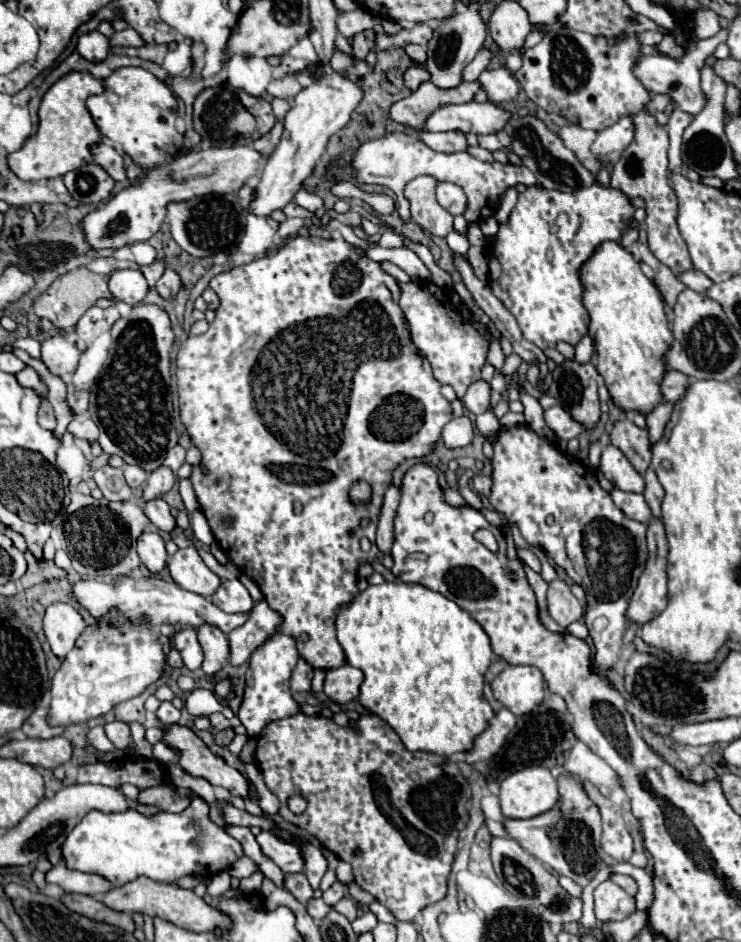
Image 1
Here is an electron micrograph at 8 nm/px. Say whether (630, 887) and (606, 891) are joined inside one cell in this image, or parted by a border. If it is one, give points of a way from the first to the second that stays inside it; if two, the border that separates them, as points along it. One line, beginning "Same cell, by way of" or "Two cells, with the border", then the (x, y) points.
Two cells, with the border (609, 879), (612, 880), (615, 884), (621, 886), (621, 888), (623, 888), (623, 890), (625, 890), (627, 894), (635, 896)

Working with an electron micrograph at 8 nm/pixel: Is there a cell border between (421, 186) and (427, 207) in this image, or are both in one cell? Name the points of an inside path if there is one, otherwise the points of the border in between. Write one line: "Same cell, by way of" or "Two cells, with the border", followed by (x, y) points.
Same cell, by way of (419, 197)

